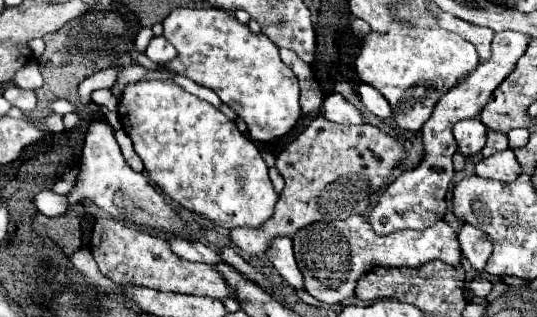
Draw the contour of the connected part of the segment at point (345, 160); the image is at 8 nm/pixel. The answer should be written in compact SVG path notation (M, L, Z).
M317 116L279 156L277 156L277 170L285 180L285 190L279 196L279 202L275 206L273 216L261 226L261 228L233 228L231 240L249 254L263 254L271 242L279 236L293 238L301 228L313 224L313 222L333 222L333 220L345 220L353 214L365 214L371 208L371 196L381 192L383 180L391 176L395 166L399 166L407 158L403 144L385 134L381 128L373 124L361 124L361 126L345 126L327 122L327 118Z

